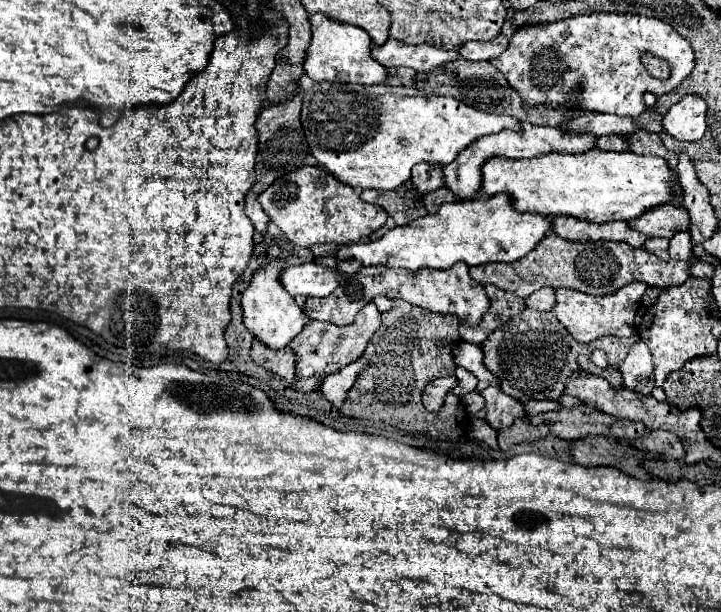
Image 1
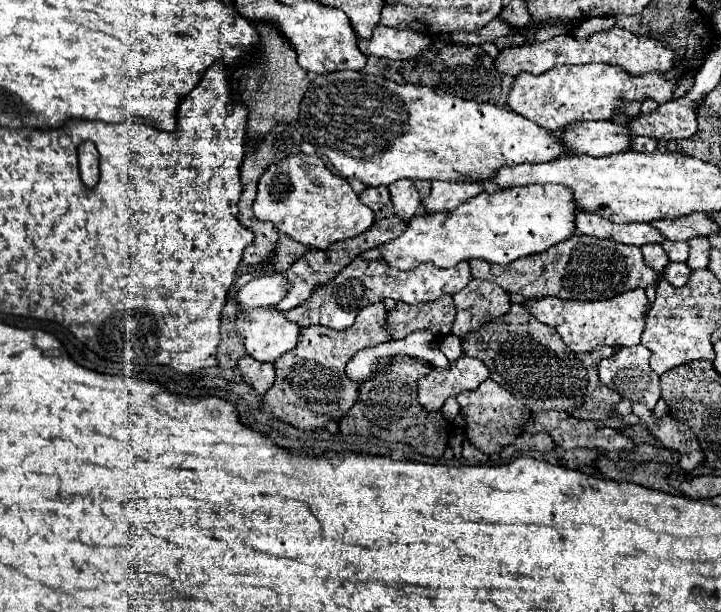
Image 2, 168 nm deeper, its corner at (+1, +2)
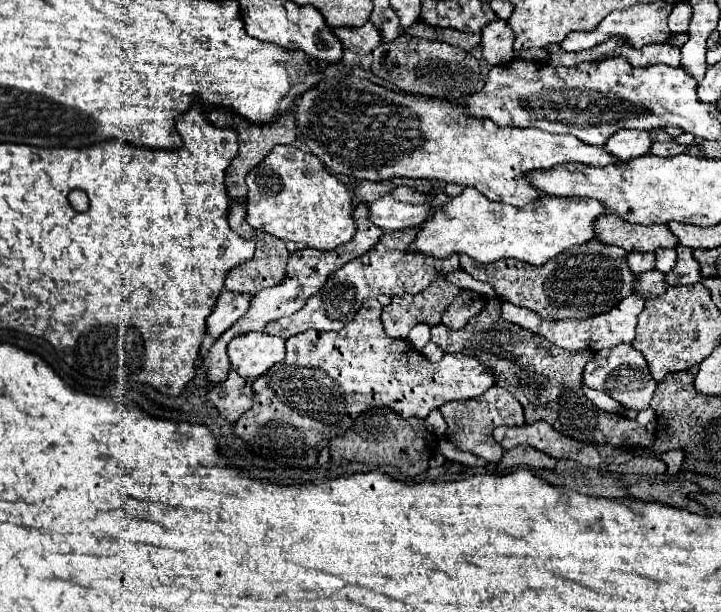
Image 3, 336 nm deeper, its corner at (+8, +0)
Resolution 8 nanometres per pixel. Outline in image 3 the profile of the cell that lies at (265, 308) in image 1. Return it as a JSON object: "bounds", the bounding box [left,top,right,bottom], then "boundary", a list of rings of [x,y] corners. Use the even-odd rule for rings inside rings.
{"bounds":[228,332,284,380],"boundary":[[[250,332],[234,338],[228,346],[232,368],[242,376],[256,380],[284,358],[284,340],[264,332]]]}

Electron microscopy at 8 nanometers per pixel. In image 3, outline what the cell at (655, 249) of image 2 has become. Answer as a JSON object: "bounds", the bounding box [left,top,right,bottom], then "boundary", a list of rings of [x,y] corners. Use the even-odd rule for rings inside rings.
{"bounds":[628,252,654,274],"boundary":[[[630,252],[628,266],[634,274],[642,274],[646,270],[654,270],[654,254],[652,252]]]}

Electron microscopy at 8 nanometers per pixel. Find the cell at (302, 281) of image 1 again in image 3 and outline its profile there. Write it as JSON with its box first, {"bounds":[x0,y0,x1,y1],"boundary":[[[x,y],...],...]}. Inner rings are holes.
{"bounds":[206,290,250,340],"boundary":[[[222,290],[214,312],[206,320],[206,334],[210,336],[210,340],[218,340],[238,318],[242,318],[242,314],[246,314],[250,306],[250,300],[250,296]]]}

